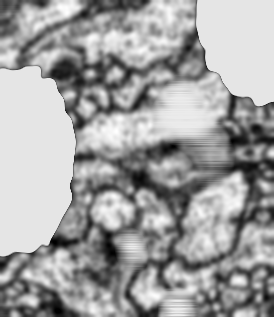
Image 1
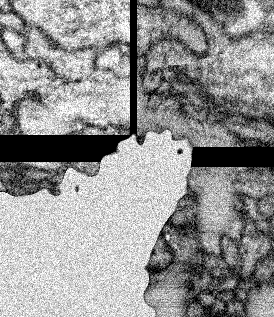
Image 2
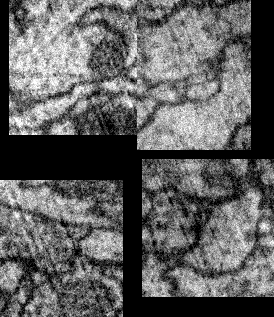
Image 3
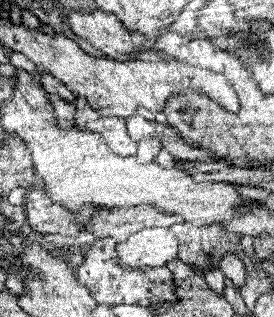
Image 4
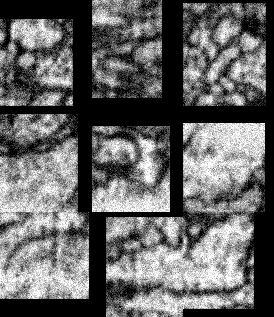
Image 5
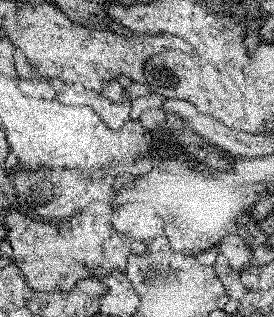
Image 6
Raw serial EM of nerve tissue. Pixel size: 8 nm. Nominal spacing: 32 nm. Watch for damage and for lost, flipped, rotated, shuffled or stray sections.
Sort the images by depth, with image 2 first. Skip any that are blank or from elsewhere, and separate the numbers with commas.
2, 4, 5, 1, 6, 3

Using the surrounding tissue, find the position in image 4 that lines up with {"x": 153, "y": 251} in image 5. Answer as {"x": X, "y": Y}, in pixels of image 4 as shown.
{"x": 161, "y": 170}

